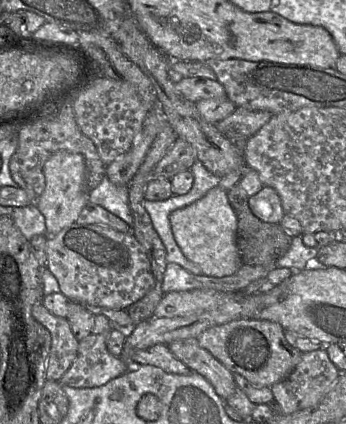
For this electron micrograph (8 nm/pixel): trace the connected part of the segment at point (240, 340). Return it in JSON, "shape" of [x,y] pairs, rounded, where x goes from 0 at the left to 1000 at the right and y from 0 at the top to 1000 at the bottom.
{"shape":[[[679,752],[592,778],[566,804],[671,880],[694,882],[740,913],[780,915],[824,894],[876,837],[827,804],[818,771],[777,755]]]}

